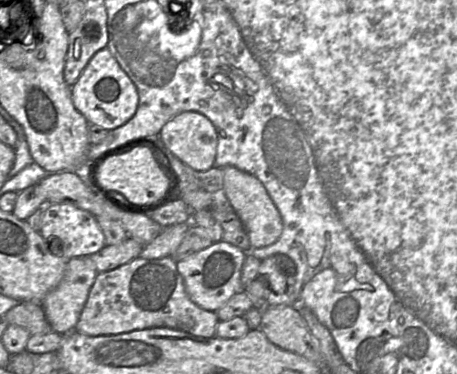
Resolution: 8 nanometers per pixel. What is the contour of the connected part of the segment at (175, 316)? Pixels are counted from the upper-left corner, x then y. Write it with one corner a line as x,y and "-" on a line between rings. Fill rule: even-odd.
137,257
113,270
97,274
74,330
88,336
99,336
166,327
211,338
216,336
218,323
216,312
199,307
188,297
173,257

